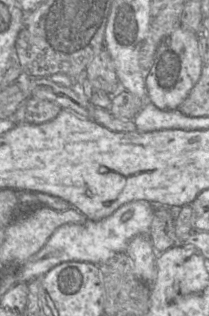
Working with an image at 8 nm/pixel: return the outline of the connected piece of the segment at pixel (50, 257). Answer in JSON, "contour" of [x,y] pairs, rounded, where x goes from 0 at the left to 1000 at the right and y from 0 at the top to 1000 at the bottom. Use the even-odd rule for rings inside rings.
{"contour":[[[632,636],[565,658],[522,687],[478,696],[411,696],[397,709],[311,709],[287,715],[230,756],[201,788],[134,820],[96,861],[91,892],[201,880],[230,858],[306,829],[416,829],[478,842],[565,801],[598,801],[617,766],[660,744],[713,750],[722,706],[737,687],[742,652],[703,636]]]}

